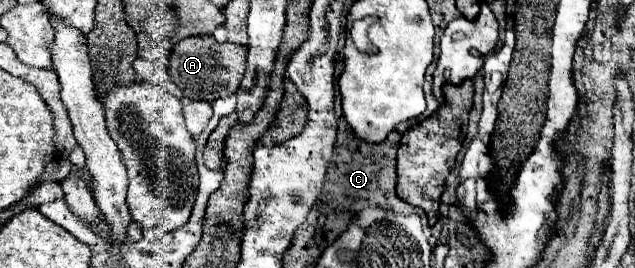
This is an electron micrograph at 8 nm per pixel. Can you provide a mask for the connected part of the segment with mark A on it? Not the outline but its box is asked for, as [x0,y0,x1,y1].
[168,36,246,102]

